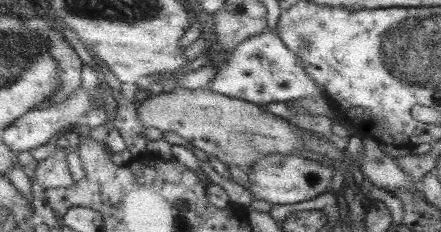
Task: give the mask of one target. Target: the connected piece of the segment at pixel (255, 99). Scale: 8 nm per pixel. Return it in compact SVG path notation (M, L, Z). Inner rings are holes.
M261 32L248 38L228 54L227 62L218 68L207 90L260 105L326 96L305 71L301 60L287 49L277 34Z

